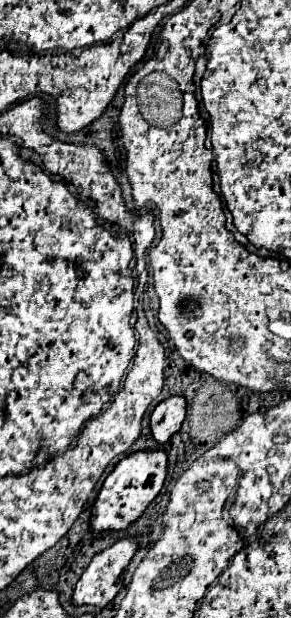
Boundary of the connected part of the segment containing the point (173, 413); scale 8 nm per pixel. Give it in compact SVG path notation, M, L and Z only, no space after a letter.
M173 396L157 404L149 420L151 436L155 438L157 444L165 444L181 428L185 418L185 404L187 402L183 396Z

